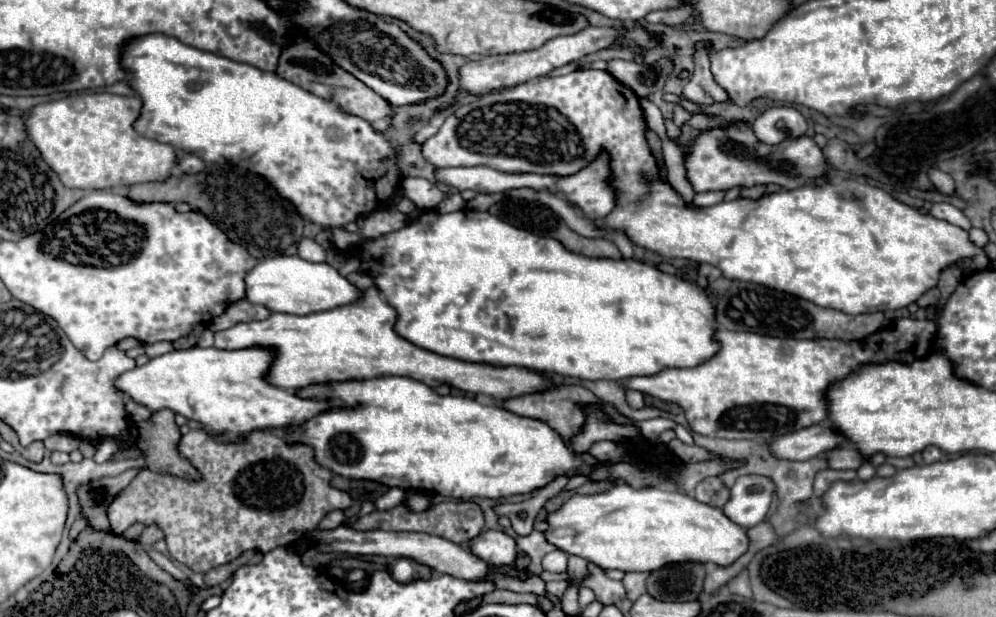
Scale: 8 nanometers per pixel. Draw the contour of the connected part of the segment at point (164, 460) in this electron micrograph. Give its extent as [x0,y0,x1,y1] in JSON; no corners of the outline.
[138,409,200,481]

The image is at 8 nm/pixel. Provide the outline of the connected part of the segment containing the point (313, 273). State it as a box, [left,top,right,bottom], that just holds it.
[244,257,360,315]

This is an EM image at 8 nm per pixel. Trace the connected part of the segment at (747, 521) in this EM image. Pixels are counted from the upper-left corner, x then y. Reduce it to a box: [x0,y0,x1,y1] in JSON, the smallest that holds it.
[722,475,772,529]

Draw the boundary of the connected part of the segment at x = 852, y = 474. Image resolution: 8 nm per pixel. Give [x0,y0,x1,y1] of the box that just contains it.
[814,469,856,497]

